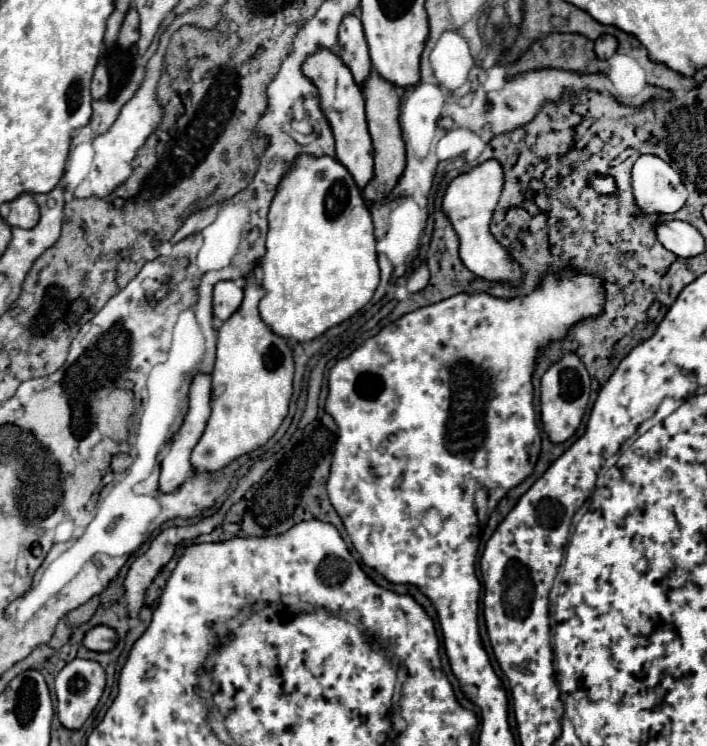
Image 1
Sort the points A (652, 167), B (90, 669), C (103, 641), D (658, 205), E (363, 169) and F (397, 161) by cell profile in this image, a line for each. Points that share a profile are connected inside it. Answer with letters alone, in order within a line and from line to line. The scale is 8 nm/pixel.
A D
B
C
E
F

